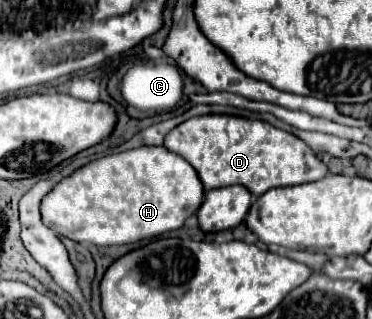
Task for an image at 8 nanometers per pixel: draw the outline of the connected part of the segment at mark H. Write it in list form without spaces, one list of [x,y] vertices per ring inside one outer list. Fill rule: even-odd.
[[[140,146],[84,164],[60,180],[42,200],[42,222],[58,236],[96,246],[130,244],[176,230],[204,198],[196,170],[164,146]]]

